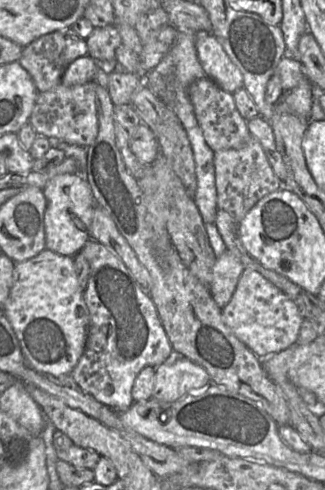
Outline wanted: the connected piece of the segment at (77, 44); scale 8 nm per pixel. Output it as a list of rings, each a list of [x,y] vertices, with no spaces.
[[[68,27],[42,35],[24,46],[18,62],[32,77],[37,91],[45,92],[61,83],[65,70],[74,60],[87,54],[86,40]]]

